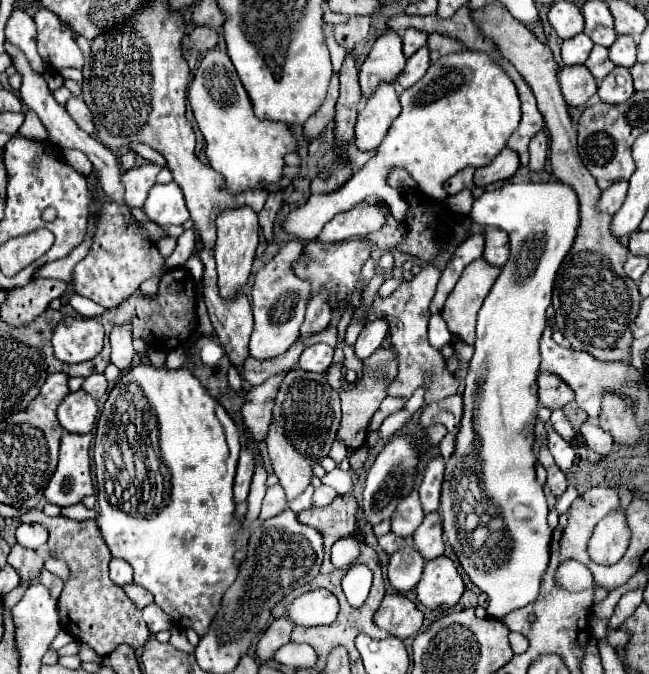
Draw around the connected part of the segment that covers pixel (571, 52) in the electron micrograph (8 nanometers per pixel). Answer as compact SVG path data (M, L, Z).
M580 33L580 35L572 37L572 39L566 39L562 43L562 61L564 61L564 65L580 65L580 63L584 63L588 59L592 47L594 47L594 43L584 33Z

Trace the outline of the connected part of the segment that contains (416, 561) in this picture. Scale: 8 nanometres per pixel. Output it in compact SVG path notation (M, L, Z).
M404 547L390 557L388 581L396 591L406 593L418 585L422 569L424 569L422 555L414 547Z

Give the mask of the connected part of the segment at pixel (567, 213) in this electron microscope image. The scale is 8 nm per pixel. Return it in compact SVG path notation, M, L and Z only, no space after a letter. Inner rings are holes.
M548 181L548 183L508 183L496 191L484 191L472 205L470 211L470 219L474 223L480 225L492 225L492 227L500 227L502 231L508 233L510 237L510 259L506 261L506 265L502 267L500 277L496 279L492 291L488 293L480 313L478 313L478 325L476 325L476 351L474 357L468 365L468 375L466 375L466 389L464 389L464 417L460 423L460 431L458 431L458 439L456 439L456 451L454 455L448 459L446 463L446 475L444 475L444 489L442 489L442 507L440 513L444 515L444 535L448 537L454 553L458 555L464 571L470 575L472 583L476 587L480 587L480 591L488 593L490 597L490 605L488 605L488 615L490 617L504 617L516 609L526 607L528 603L532 603L538 597L540 591L540 579L544 569L548 567L548 559L550 559L550 537L552 537L552 529L546 523L546 515L548 515L548 505L546 505L546 497L542 487L536 481L536 471L534 471L534 451L532 451L532 443L534 443L534 423L536 423L536 409L538 409L538 389L536 389L536 377L538 377L538 365L540 365L540 351L538 351L538 341L542 337L544 331L544 323L546 323L546 309L550 305L552 299L552 287L554 287L554 279L556 279L556 271L560 267L560 263L564 261L564 257L568 255L568 251L574 245L576 233L578 233L578 225L580 225L580 203L576 197L576 191L570 185L564 185L562 181Z

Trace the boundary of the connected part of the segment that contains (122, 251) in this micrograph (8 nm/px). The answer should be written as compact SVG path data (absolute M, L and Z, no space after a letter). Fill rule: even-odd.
M108 201L98 205L96 233L92 233L94 245L88 257L84 257L74 268L74 289L78 295L92 299L102 307L118 307L130 295L134 295L142 281L160 275L164 271L164 257L158 253L156 245L140 239L136 221L130 217L128 209Z

